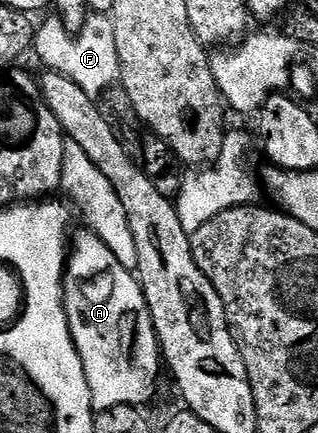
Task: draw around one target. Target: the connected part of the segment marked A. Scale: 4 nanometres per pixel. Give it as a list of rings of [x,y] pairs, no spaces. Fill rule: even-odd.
[[[82,231],[76,236],[74,233],[73,243],[69,248],[63,277],[63,308],[67,311],[71,337],[81,358],[85,378],[89,382],[91,407],[96,413],[100,413],[113,406],[144,406],[155,396],[159,364],[161,368],[161,349],[143,288],[139,285],[136,273],[117,262],[117,254],[113,254],[113,250],[109,250],[109,246],[101,242],[96,232]]]

